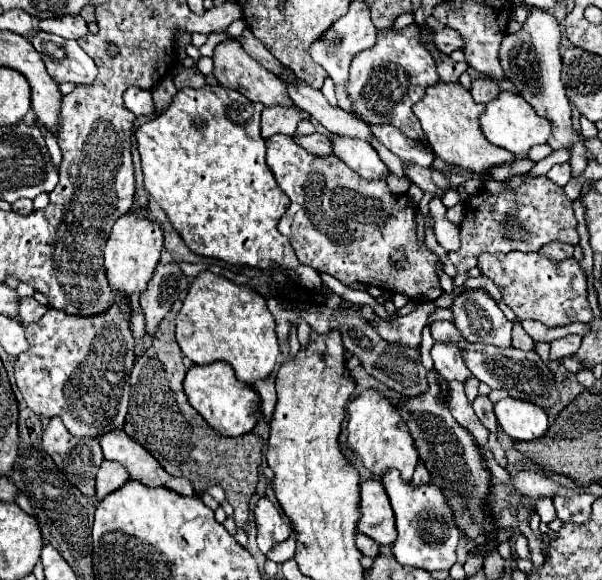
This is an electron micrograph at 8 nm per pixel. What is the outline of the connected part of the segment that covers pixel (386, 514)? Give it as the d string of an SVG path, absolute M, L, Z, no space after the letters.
M367 479L361 483L361 513L359 531L363 535L379 545L391 545L391 541L395 541L395 519L379 479Z

